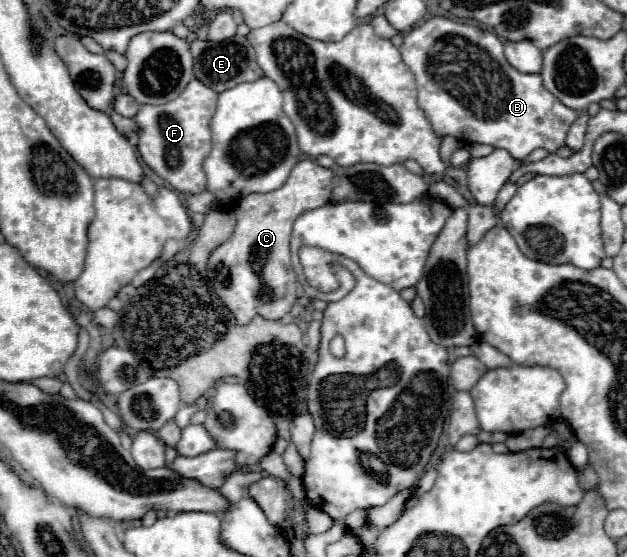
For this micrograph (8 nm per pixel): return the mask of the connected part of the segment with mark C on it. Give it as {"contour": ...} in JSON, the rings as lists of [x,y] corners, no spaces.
{"contour":[[[304,159],[292,171],[288,181],[270,193],[252,193],[238,201],[238,223],[228,241],[216,247],[208,259],[208,279],[216,295],[234,313],[240,325],[252,321],[258,313],[264,319],[282,319],[296,301],[296,273],[290,263],[290,233],[294,219],[330,201],[332,169]]]}

